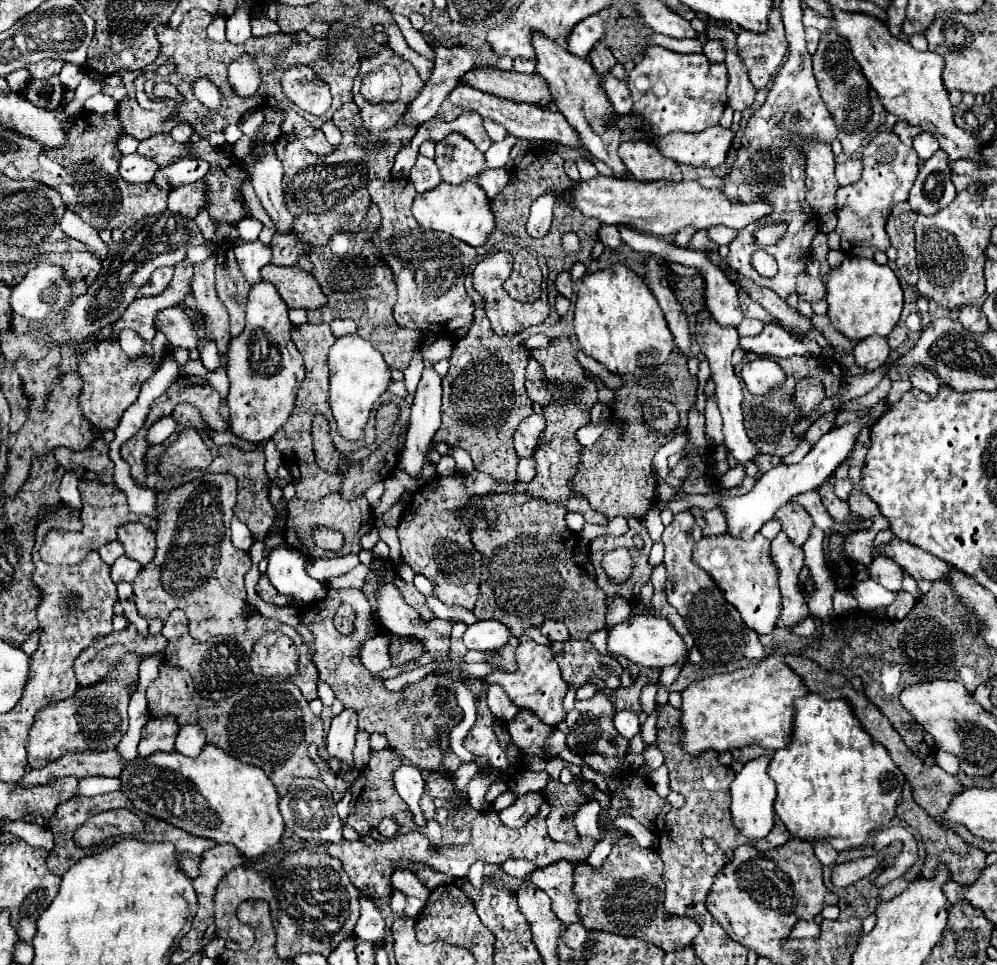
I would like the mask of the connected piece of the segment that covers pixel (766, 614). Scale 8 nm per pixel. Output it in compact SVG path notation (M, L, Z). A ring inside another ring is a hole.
M725 533L703 537L693 547L691 559L699 569L711 575L711 579L723 591L725 599L739 611L747 627L759 635L771 633L775 629L781 613L781 595L777 587L777 571L769 559L769 541L761 533L757 533L749 543L741 543L741 539L729 539Z

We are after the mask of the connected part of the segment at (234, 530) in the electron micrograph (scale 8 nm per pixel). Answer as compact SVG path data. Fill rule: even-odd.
M233 523L231 525L231 541L235 547L249 551L249 545L253 543L253 537L249 535L249 529L243 523Z

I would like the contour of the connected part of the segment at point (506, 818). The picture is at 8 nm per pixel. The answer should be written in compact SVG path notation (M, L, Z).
M527 793L521 795L511 807L499 812L499 817L504 825L512 829L523 827L541 807L541 795L539 793Z

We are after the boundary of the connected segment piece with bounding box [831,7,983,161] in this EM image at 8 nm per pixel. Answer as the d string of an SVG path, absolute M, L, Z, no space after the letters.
M831 7L837 35L849 41L851 53L859 63L863 75L877 91L883 107L913 125L921 125L925 131L933 133L941 143L941 149L949 153L949 161L955 159L981 159L981 143L977 143L975 133L961 129L953 123L953 107L949 103L949 93L943 87L941 71L945 59L933 51L917 51L907 41L893 37L889 25L877 17L865 13L849 13Z

